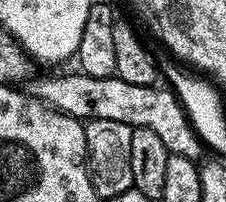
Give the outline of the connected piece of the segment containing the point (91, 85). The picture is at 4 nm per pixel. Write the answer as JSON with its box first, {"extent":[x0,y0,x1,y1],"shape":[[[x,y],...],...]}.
{"extent":[26,71,206,162],"shape":[[[73,71],[62,77],[33,76],[27,82],[26,92],[52,109],[71,117],[108,119],[131,125],[133,129],[154,131],[162,138],[162,143],[166,143],[169,154],[182,155],[186,159],[199,162],[205,156],[203,153],[206,153],[206,149],[194,126],[190,124],[183,103],[171,88],[160,88],[156,85],[138,87],[134,83],[126,83],[126,79],[117,76],[94,79],[85,73]]]}

